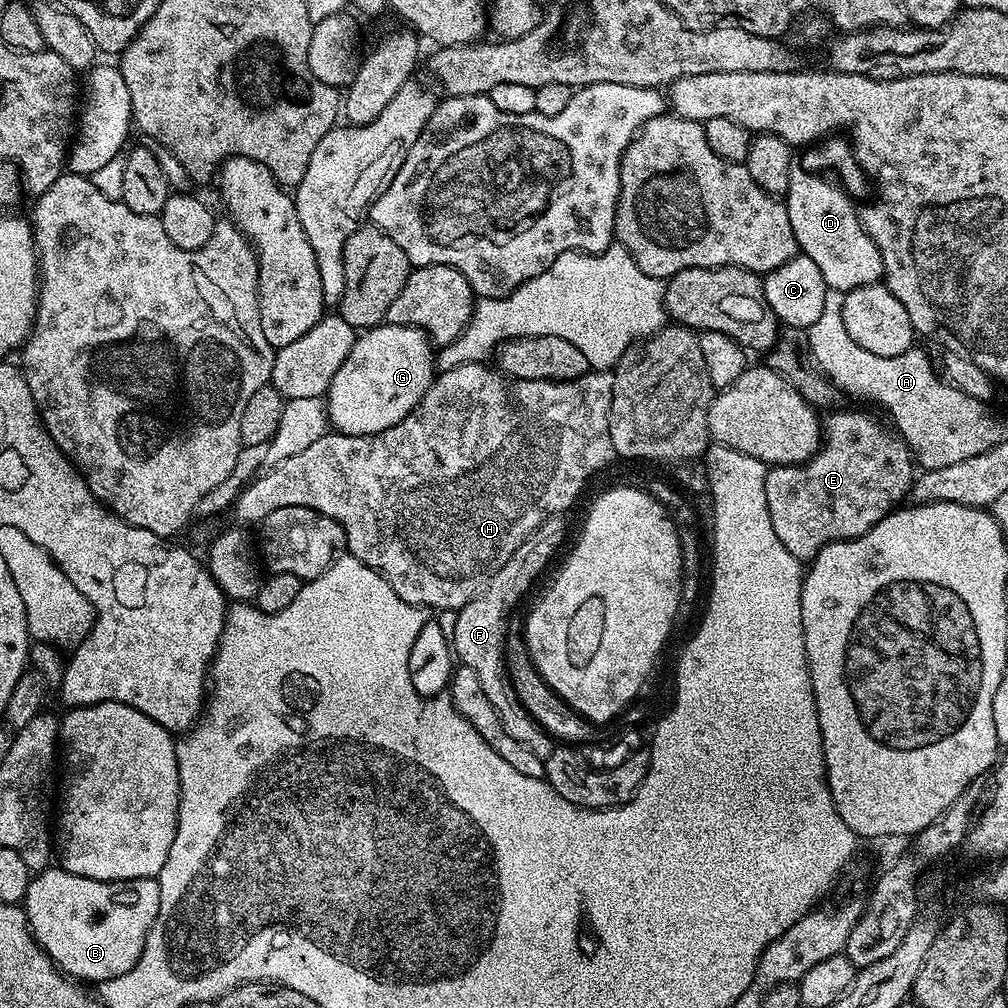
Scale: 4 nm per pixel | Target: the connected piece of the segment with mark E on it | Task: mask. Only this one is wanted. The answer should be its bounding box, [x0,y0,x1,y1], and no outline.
[766,408,914,562]

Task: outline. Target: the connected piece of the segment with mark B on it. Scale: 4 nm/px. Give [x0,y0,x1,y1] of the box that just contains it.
[22,866,160,982]

